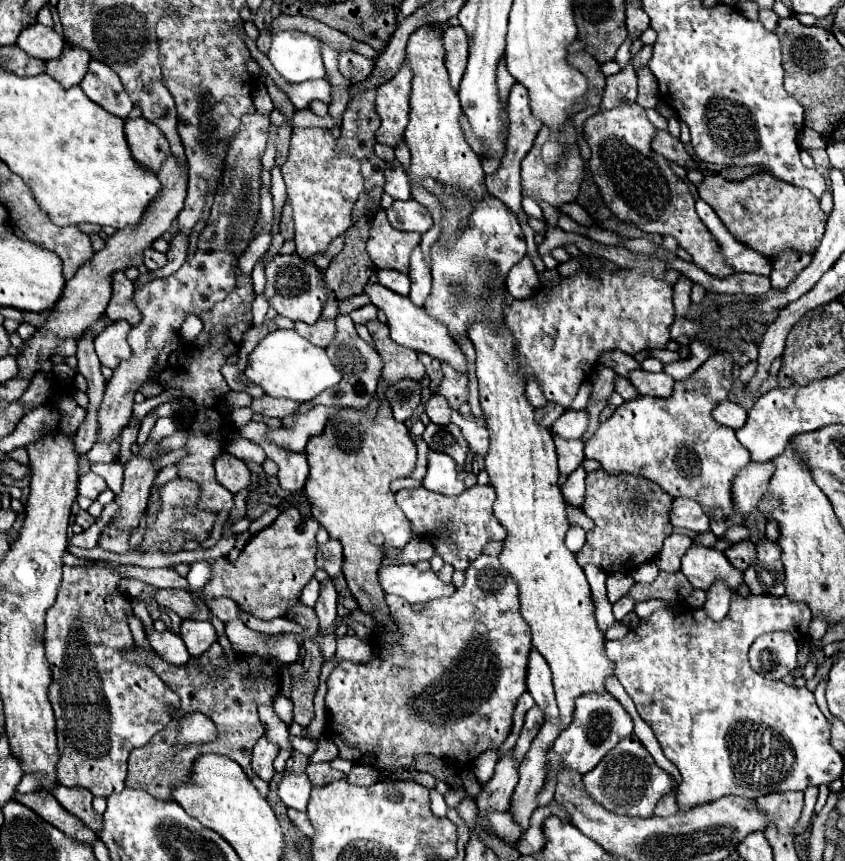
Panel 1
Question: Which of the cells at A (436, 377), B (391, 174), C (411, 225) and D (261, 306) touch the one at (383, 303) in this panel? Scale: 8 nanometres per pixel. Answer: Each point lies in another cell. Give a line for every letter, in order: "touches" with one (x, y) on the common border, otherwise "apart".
A: touches (430, 355)
B: apart
C: apart
D: apart

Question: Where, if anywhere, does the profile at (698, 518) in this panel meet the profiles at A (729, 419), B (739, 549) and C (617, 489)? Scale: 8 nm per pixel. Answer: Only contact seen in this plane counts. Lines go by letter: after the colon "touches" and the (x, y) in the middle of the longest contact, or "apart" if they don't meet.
A: apart
B: apart
C: touches (669, 514)

